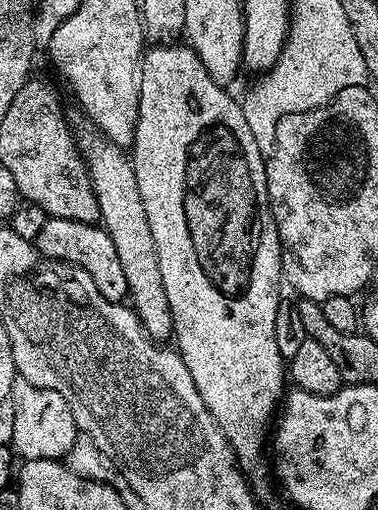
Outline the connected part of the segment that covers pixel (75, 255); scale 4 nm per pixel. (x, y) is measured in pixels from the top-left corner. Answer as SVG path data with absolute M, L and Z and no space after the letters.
M51 217L42 227L38 237L34 240L36 248L48 259L57 259L75 267L86 269L90 277L94 277L94 285L98 285L98 293L106 297L106 301L124 303L128 299L126 272L118 258L118 249L114 249L114 241L110 241L110 233L106 233L103 226L96 223L70 221L66 217Z

